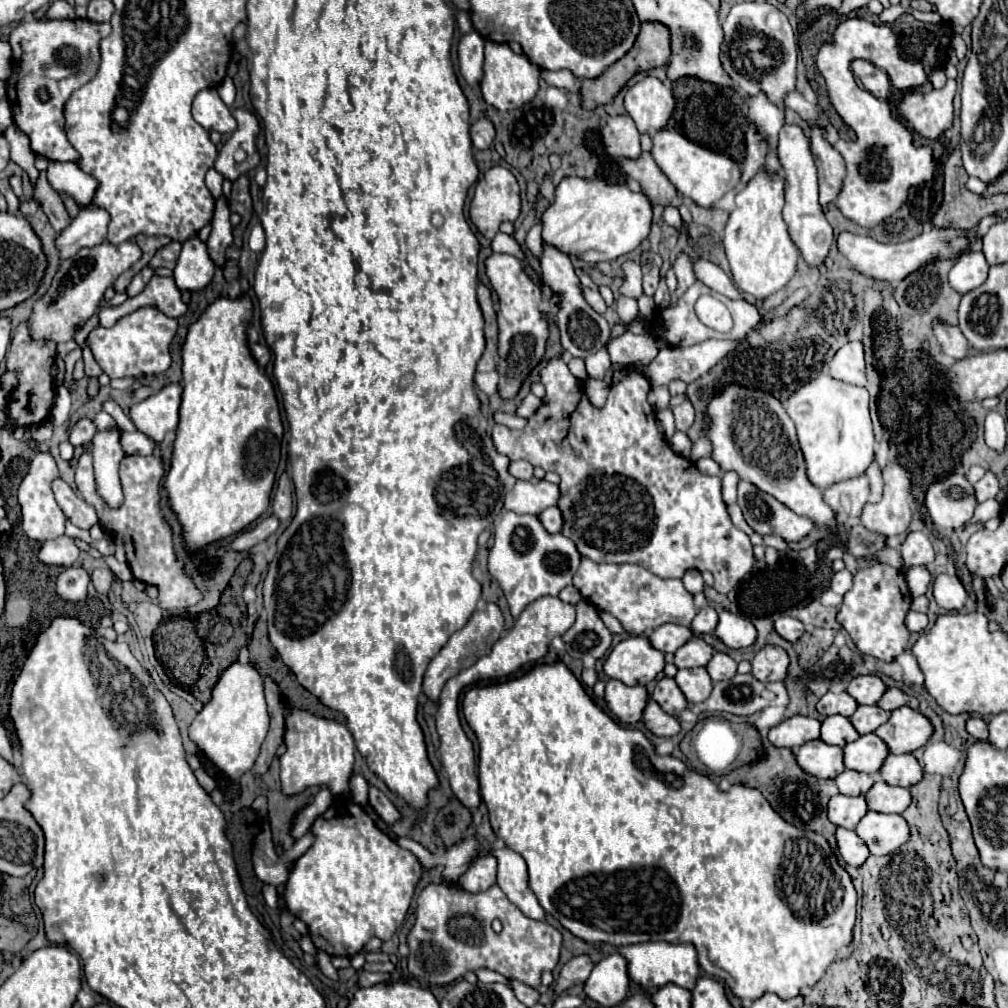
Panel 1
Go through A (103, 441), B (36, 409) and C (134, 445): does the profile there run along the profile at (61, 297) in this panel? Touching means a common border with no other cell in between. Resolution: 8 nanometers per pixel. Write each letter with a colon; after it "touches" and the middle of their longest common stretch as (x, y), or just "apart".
A: apart
B: touches (35, 339)
C: apart

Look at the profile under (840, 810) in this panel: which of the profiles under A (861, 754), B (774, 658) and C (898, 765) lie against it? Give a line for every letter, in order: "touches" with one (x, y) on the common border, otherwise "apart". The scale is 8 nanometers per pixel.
A: apart
B: apart
C: apart

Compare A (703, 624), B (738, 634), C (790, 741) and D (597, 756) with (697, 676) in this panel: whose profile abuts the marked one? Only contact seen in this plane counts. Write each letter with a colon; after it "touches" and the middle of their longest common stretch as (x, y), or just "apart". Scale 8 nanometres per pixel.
A: apart
B: apart
C: apart
D: apart

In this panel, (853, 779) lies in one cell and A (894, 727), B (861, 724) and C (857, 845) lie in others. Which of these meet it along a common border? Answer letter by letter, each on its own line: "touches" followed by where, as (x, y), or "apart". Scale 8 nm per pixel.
A: apart
B: apart
C: apart

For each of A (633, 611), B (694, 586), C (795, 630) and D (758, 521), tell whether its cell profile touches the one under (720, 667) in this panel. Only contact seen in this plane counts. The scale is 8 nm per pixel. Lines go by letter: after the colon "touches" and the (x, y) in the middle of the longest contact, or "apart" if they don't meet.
A: apart
B: apart
C: apart
D: apart

